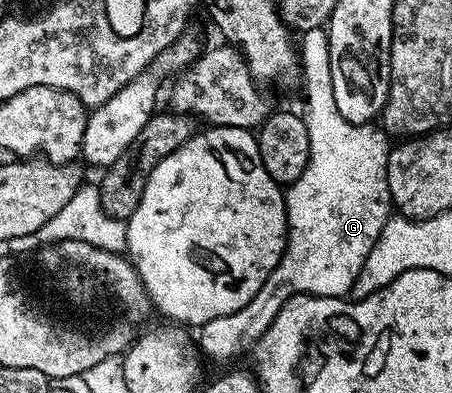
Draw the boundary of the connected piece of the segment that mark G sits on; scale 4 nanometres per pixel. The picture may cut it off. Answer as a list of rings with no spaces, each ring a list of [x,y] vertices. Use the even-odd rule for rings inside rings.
[[[323,26],[311,28],[310,31],[301,34],[298,52],[302,90],[304,89],[302,116],[306,123],[306,135],[310,135],[310,159],[306,163],[306,171],[302,171],[296,182],[287,186],[284,195],[284,206],[288,216],[288,242],[278,267],[270,271],[266,283],[262,283],[262,291],[258,291],[258,295],[254,295],[254,299],[250,299],[246,307],[234,311],[234,315],[210,319],[210,323],[199,326],[199,352],[205,358],[208,356],[214,361],[232,361],[243,353],[245,356],[256,340],[268,330],[270,323],[274,323],[278,311],[282,311],[286,302],[300,293],[315,297],[347,298],[351,294],[366,255],[373,250],[374,243],[382,235],[382,229],[390,216],[392,197],[388,193],[389,138],[383,128],[375,124],[355,125],[342,119],[342,111],[338,111],[338,103],[334,103],[334,83],[330,80],[329,39],[328,32]]]

